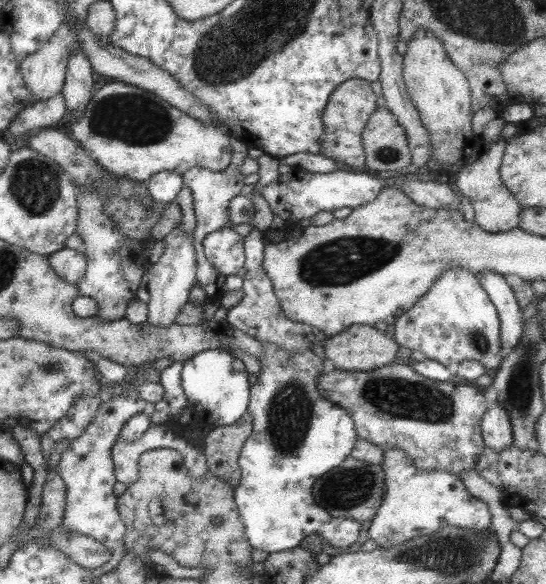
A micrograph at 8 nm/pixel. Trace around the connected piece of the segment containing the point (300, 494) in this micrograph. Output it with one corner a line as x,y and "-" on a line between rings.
261,341
263,355
258,357
260,374
249,391
246,411
252,420
252,431
242,445
237,457
240,477
234,489
234,500
239,517
245,527
245,535
252,548
267,554
299,547
299,541
310,535
320,534
332,547
349,546
362,539
357,521
332,518
326,510
316,505
312,483
326,471
337,468
351,454
358,440
358,433
351,414
319,396
315,386
317,375
322,372
322,360
311,351
288,353
279,345

